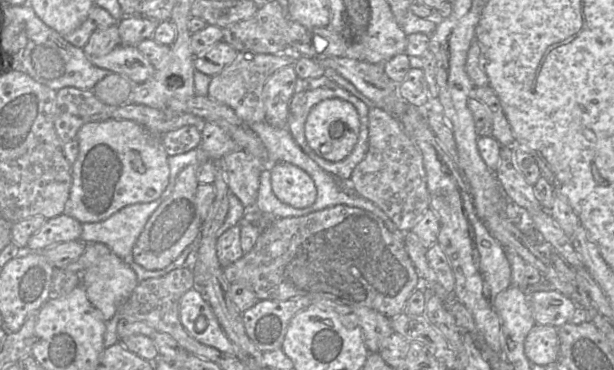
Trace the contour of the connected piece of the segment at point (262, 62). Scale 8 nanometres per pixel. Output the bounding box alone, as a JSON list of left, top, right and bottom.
[207,52,307,125]

